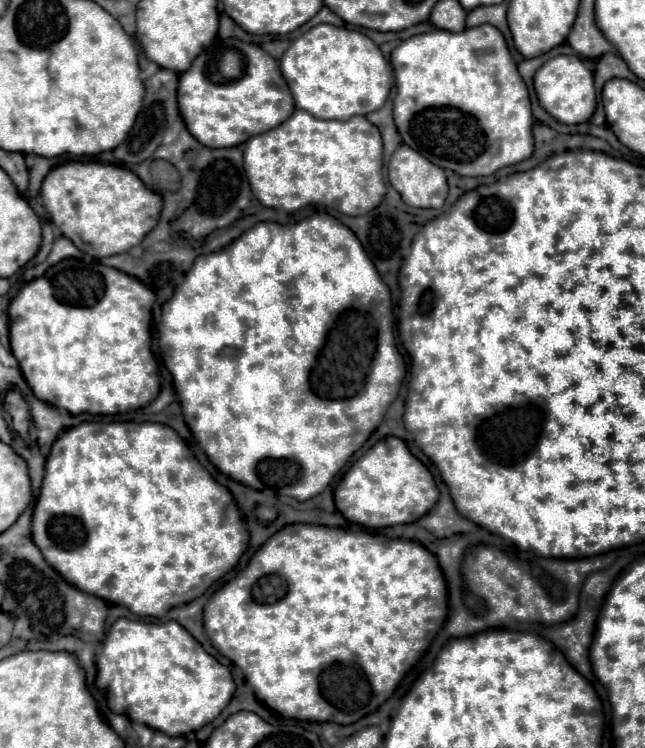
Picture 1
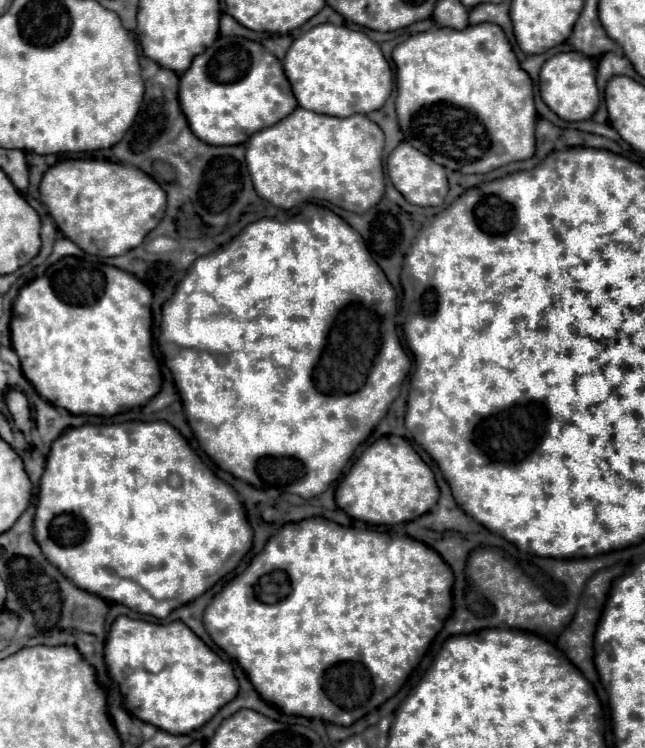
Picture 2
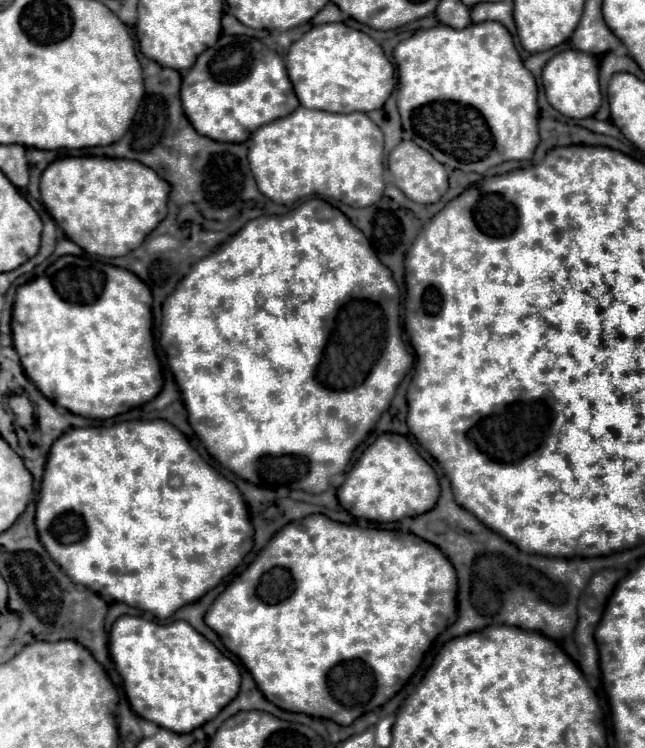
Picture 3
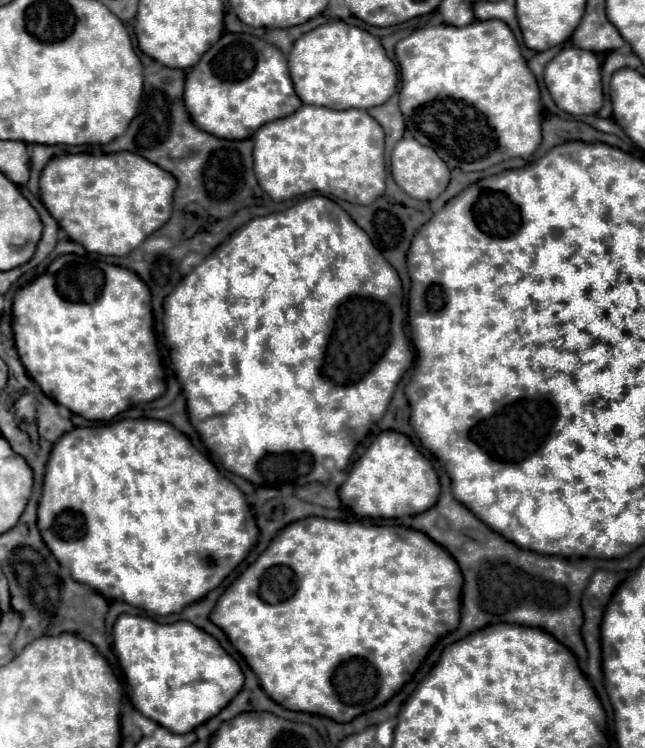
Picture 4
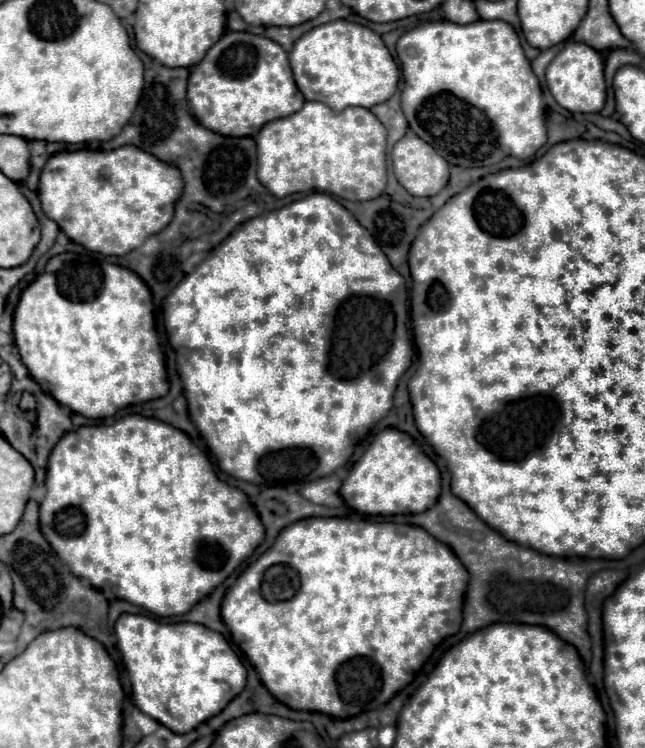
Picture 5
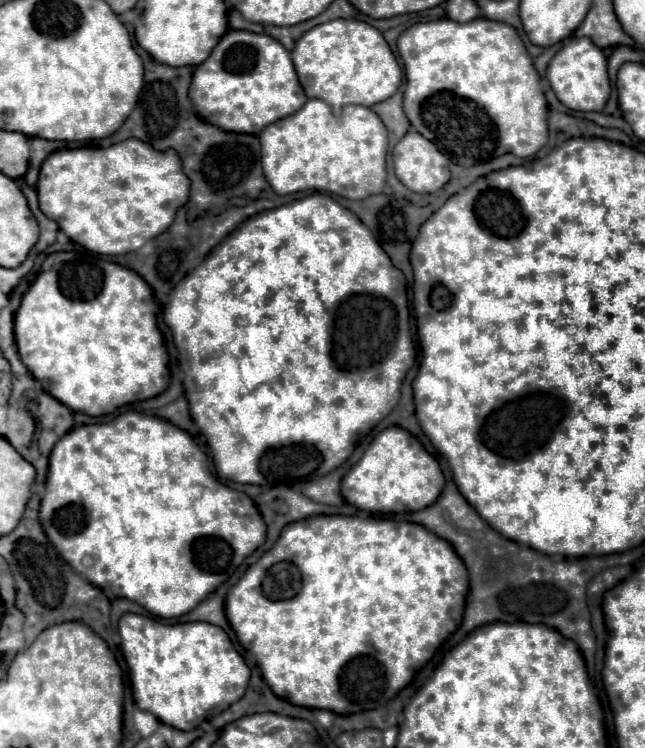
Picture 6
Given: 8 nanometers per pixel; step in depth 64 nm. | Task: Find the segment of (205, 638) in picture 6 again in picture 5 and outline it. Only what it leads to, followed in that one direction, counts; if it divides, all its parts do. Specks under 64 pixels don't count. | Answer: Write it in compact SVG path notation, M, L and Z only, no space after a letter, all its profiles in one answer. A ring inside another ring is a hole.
M122 614L116 622L118 650L126 664L136 706L172 728L190 732L220 714L246 686L246 668L228 640L202 624L162 624L140 614Z

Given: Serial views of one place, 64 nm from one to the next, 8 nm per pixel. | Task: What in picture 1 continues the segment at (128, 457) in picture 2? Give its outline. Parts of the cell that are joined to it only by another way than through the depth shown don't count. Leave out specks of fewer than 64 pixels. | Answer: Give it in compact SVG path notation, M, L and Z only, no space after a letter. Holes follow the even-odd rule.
M84 422L66 430L50 450L50 456L46 460L46 474L42 480L42 490L34 508L32 516L32 540L44 554L46 562L52 564L70 584L80 588L86 594L94 594L106 602L120 604L130 608L138 616L156 616L162 618L170 608L186 604L198 596L202 596L214 580L222 578L226 572L230 572L244 550L248 548L248 530L244 526L242 514L238 510L238 504L232 496L232 492L218 484L194 458L186 442L178 436L176 430L164 424L154 424L154 422L144 422L144 424L134 424L134 422Z

